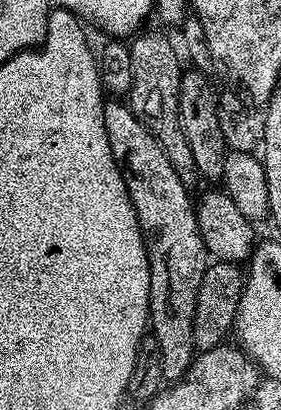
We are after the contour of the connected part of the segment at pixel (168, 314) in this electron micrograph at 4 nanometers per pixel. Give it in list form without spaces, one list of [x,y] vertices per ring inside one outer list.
[[[119,99],[108,100],[104,104],[103,114],[105,115],[105,135],[109,135],[109,147],[113,151],[113,159],[123,172],[125,187],[133,203],[133,211],[137,211],[137,223],[141,227],[141,235],[149,259],[149,311],[147,312],[149,333],[154,337],[159,348],[158,356],[163,366],[163,380],[174,383],[183,378],[185,371],[197,356],[195,309],[199,305],[201,283],[209,264],[209,254],[201,239],[201,231],[197,227],[196,202],[187,194],[190,193],[188,186],[181,183],[177,171],[173,171],[173,163],[169,163],[169,155],[165,155],[161,143],[157,143],[157,139],[153,139],[145,123],[137,119],[130,104]]]

